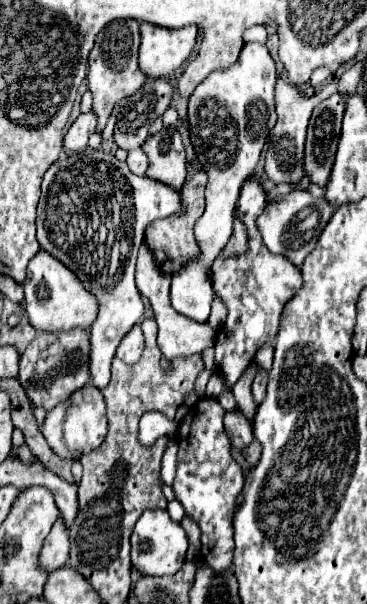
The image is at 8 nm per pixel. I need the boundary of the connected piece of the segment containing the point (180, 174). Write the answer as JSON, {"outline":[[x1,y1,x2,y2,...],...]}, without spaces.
{"outline":[[176,126,162,128,158,134,148,136,148,140,140,148,144,150,144,154,148,156,148,162,150,162,150,166,146,170,146,176,180,190,184,180,186,180,186,152,184,152,184,144,180,140,180,132,176,130]]}

